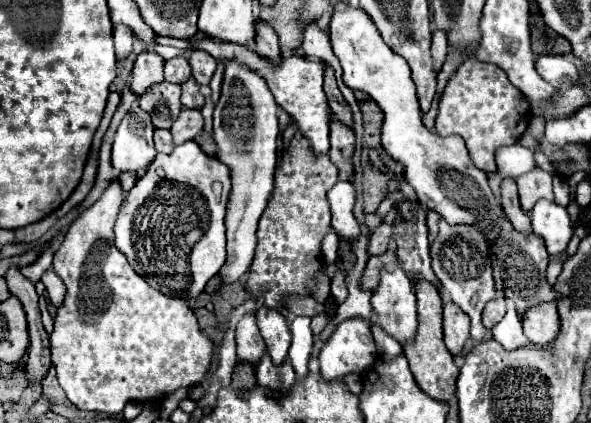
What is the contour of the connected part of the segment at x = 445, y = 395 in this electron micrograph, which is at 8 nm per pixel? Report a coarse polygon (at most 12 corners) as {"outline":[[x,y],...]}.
{"outline":[[416,281],[418,333],[404,345],[426,395],[456,407],[458,367],[444,345],[442,299]]}

